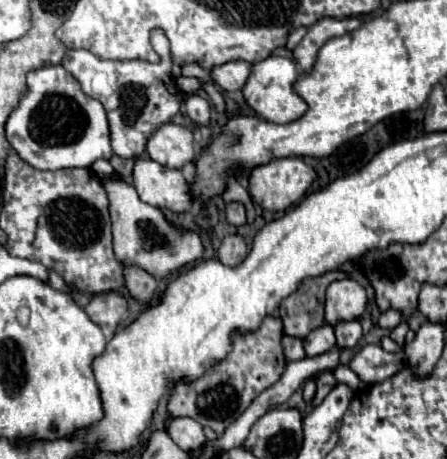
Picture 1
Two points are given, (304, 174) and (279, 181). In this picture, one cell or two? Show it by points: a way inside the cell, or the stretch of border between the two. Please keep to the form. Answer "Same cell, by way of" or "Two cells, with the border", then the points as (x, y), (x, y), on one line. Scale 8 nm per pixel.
Same cell, by way of (301, 186), (281, 185)

